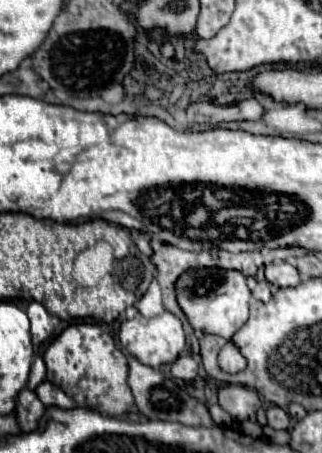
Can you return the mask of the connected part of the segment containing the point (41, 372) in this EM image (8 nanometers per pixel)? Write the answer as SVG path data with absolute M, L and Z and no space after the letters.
M37 356L31 364L31 374L29 374L29 382L27 382L27 388L29 390L35 390L41 382L45 380L45 362L41 356Z

